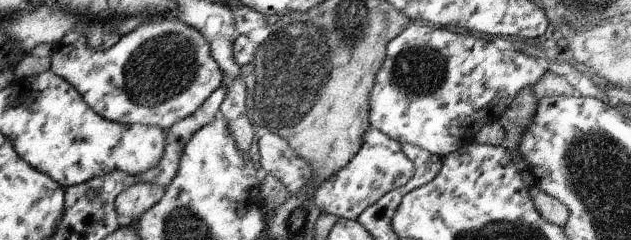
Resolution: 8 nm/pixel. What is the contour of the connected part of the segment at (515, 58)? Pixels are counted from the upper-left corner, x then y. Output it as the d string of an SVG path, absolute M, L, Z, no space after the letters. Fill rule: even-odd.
M411 23L411 25L405 28L405 31L402 31L395 39L392 39L388 43L386 50L387 57L377 72L375 83L371 90L369 110L370 127L382 131L385 135L388 135L400 144L416 145L442 158L459 149L464 144L475 143L474 139L477 132L481 131L481 128L486 125L498 121L503 111L515 99L516 93L519 93L521 88L527 86L533 87L536 81L548 70L543 61L535 59L533 56L525 55L523 52L499 49L493 42L487 41L483 37L477 38L461 30L452 29L448 31L446 28L441 27L435 29L431 24L427 23Z

